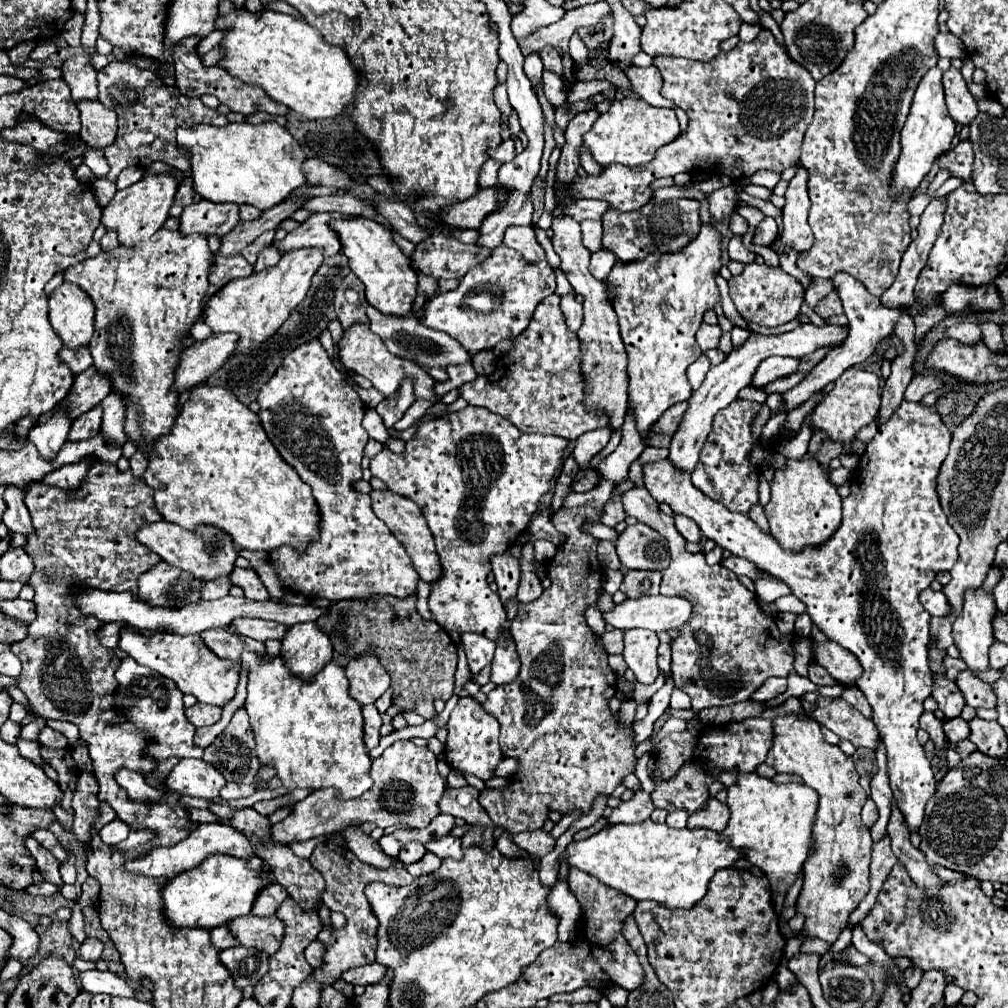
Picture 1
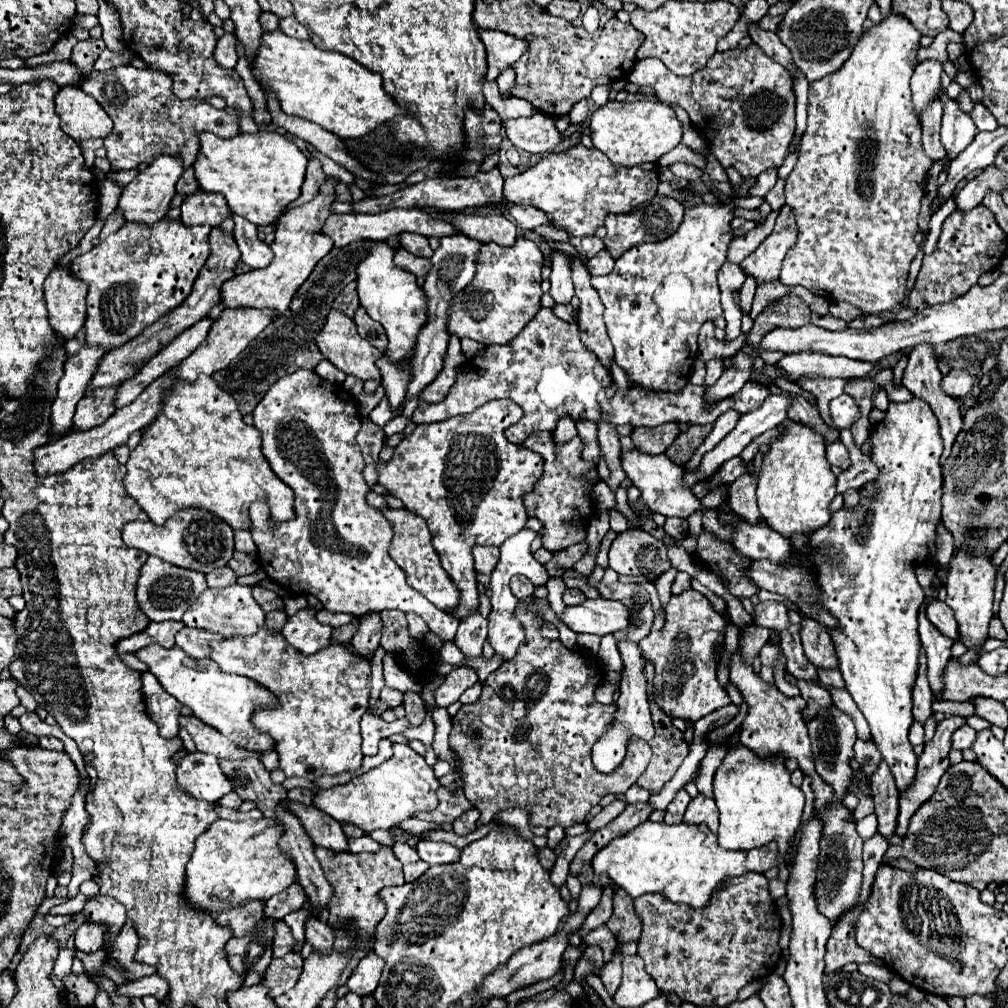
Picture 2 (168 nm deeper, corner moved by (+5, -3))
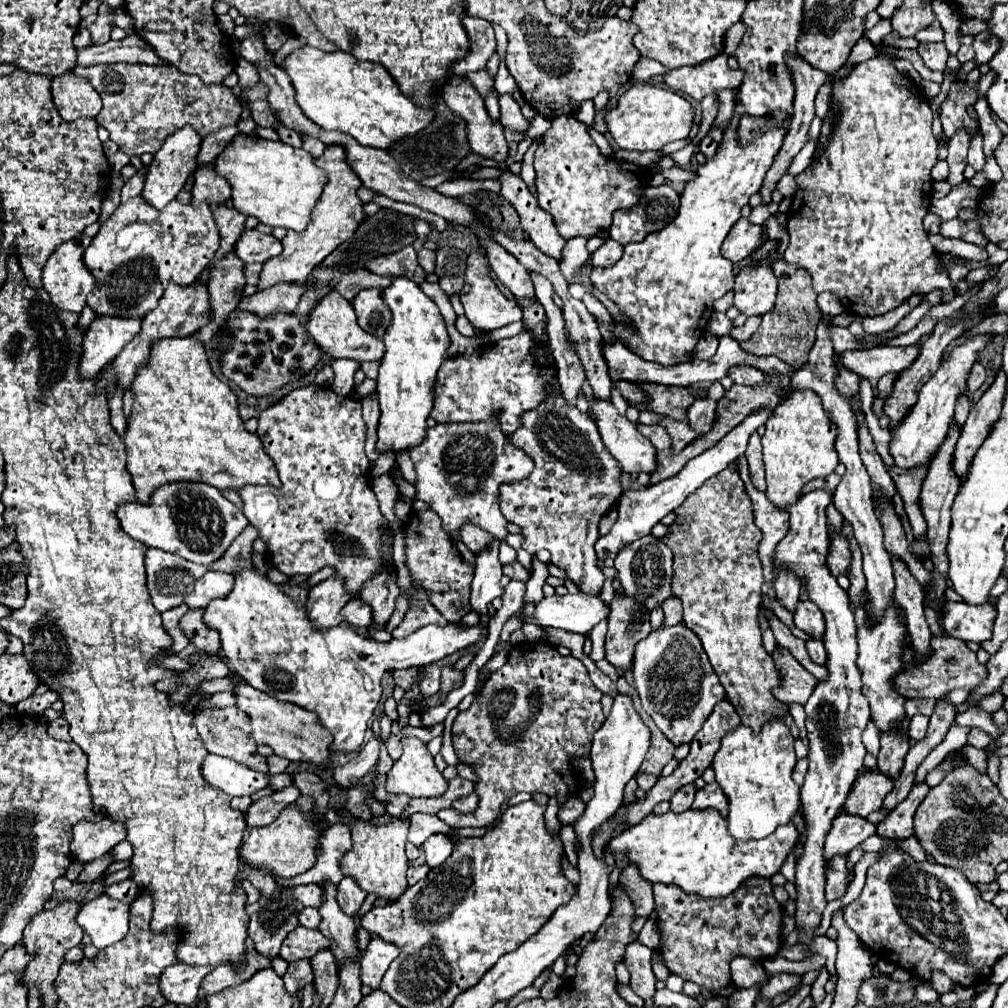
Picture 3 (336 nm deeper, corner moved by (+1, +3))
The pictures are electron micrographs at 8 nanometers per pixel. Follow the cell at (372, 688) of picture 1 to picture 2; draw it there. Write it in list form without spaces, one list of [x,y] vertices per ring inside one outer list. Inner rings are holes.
[[[375,612],[365,614],[361,618],[359,630],[355,632],[355,636],[351,640],[353,652],[359,654],[361,658],[369,660],[375,654],[375,650],[379,648],[379,640],[381,640],[381,620],[379,620],[379,614],[375,614]]]

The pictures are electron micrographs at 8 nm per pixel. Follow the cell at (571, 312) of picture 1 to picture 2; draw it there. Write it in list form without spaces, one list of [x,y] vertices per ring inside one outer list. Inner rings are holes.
[[[551,254],[551,290],[549,294],[557,304],[569,304],[573,298],[573,282],[571,282],[571,270],[569,270],[569,258],[563,254]]]

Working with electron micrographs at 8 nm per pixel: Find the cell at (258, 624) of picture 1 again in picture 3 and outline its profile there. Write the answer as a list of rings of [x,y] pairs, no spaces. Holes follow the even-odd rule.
[[[207,570],[207,574],[203,574],[199,582],[195,582],[193,592],[187,594],[185,604],[189,608],[205,608],[211,600],[227,596],[231,588],[233,588],[233,574]]]

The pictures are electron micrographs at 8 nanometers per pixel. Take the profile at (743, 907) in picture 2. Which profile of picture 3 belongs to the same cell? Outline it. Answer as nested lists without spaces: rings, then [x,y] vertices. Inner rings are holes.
[[[749,878],[727,898],[699,898],[697,894],[679,890],[679,886],[653,884],[657,924],[661,932],[659,952],[663,954],[669,972],[717,994],[731,982],[731,958],[749,956],[765,960],[775,956],[781,948],[779,930],[783,914],[771,888],[767,878]]]

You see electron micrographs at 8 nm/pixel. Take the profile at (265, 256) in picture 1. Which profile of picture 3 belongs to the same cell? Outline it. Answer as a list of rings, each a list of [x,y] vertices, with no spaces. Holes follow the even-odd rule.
[[[245,230],[235,244],[237,256],[245,262],[267,262],[269,258],[281,254],[281,242],[275,236],[261,234],[257,230]]]

